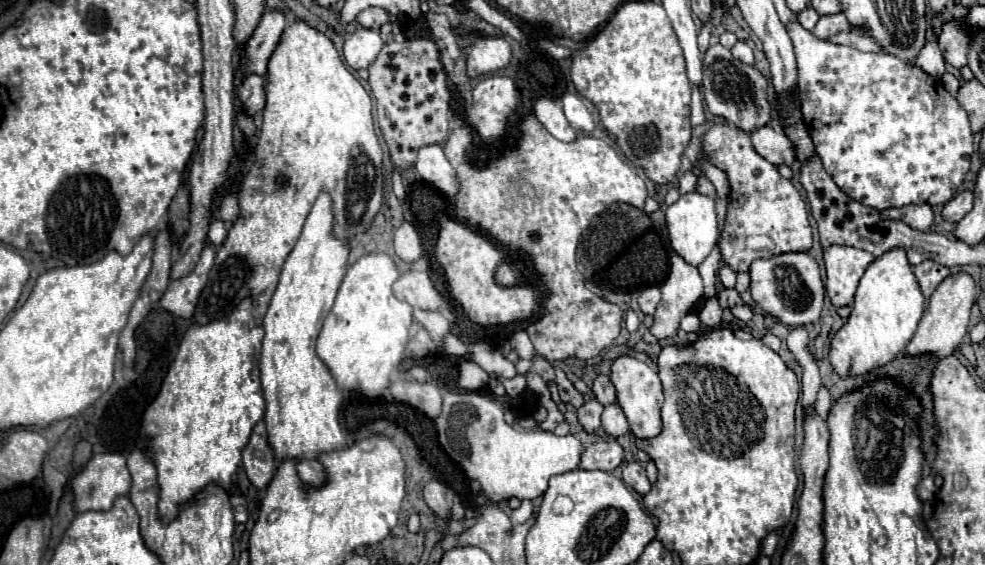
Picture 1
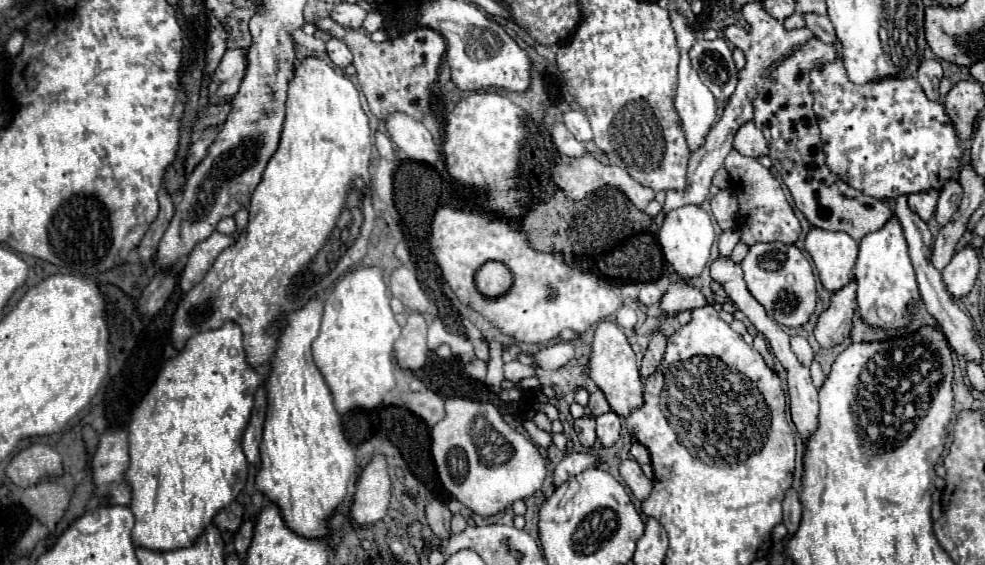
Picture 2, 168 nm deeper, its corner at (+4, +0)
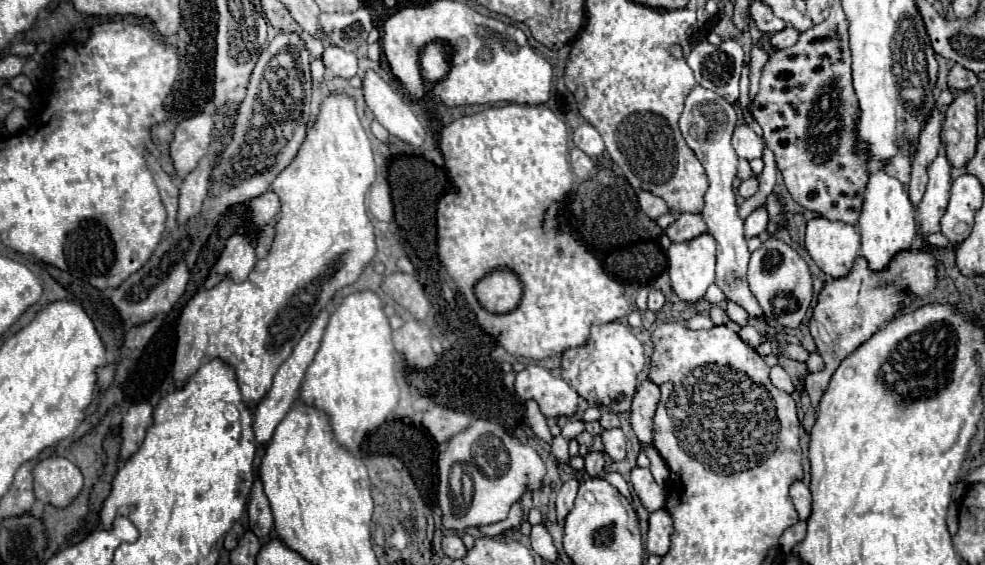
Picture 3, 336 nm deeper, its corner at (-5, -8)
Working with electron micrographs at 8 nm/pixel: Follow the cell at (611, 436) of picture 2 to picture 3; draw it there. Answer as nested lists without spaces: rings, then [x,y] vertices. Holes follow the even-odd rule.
[[[610,428],[610,430],[602,430],[602,442],[604,442],[604,452],[614,460],[624,460],[626,456],[626,436],[622,432],[622,428]]]

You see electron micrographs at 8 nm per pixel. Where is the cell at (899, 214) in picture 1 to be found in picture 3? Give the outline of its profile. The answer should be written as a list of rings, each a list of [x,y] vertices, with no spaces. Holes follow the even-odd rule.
[[[944,148],[938,152],[938,158],[930,164],[928,176],[930,180],[926,186],[926,194],[920,206],[916,208],[916,222],[922,234],[926,236],[940,232],[940,220],[946,214],[946,206],[948,206],[952,178],[950,178],[950,162],[946,158]]]

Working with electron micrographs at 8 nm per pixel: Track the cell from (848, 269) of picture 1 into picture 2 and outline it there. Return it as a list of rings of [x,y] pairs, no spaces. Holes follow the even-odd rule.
[[[811,228],[805,236],[805,250],[815,262],[821,284],[835,292],[851,282],[857,260],[857,242],[845,232]]]

